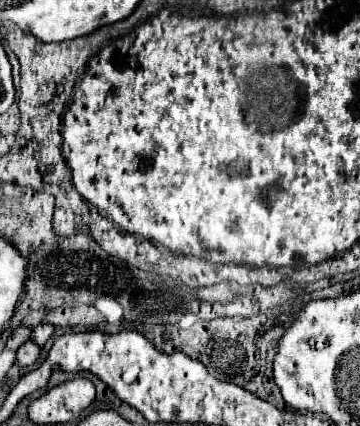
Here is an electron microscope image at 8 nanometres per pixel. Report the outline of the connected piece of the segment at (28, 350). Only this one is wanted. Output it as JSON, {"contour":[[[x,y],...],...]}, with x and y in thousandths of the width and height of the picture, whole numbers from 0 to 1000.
{"contour":[[[86,798],[64,803],[53,812],[53,822],[47,822],[47,859],[58,859],[58,864],[92,859],[108,845],[108,822],[114,817],[97,803],[86,803]]]}

